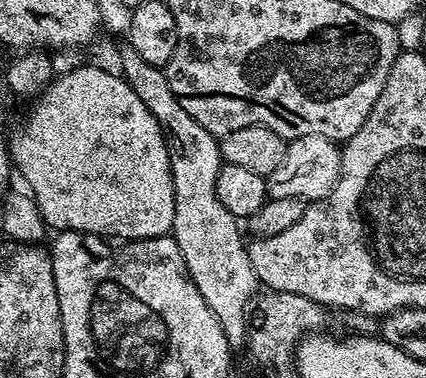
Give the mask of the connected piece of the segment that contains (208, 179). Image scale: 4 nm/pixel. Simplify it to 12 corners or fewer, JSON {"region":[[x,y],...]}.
{"region":[[131,45],[119,66],[166,135],[171,234],[229,344],[247,341],[257,279],[217,200],[210,134]]}

